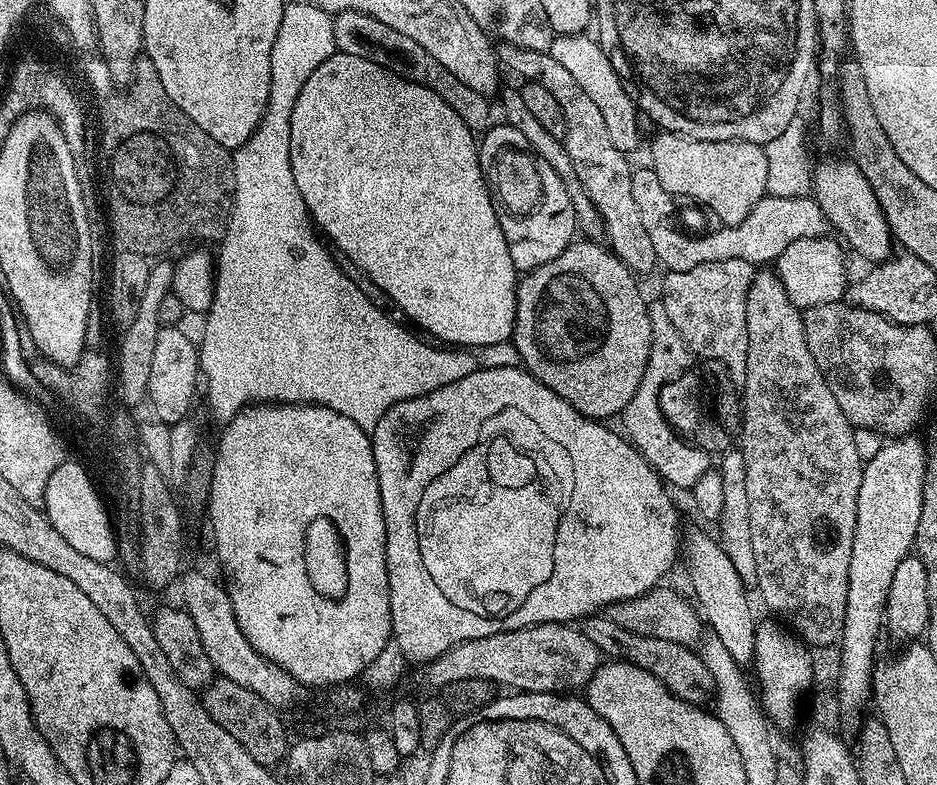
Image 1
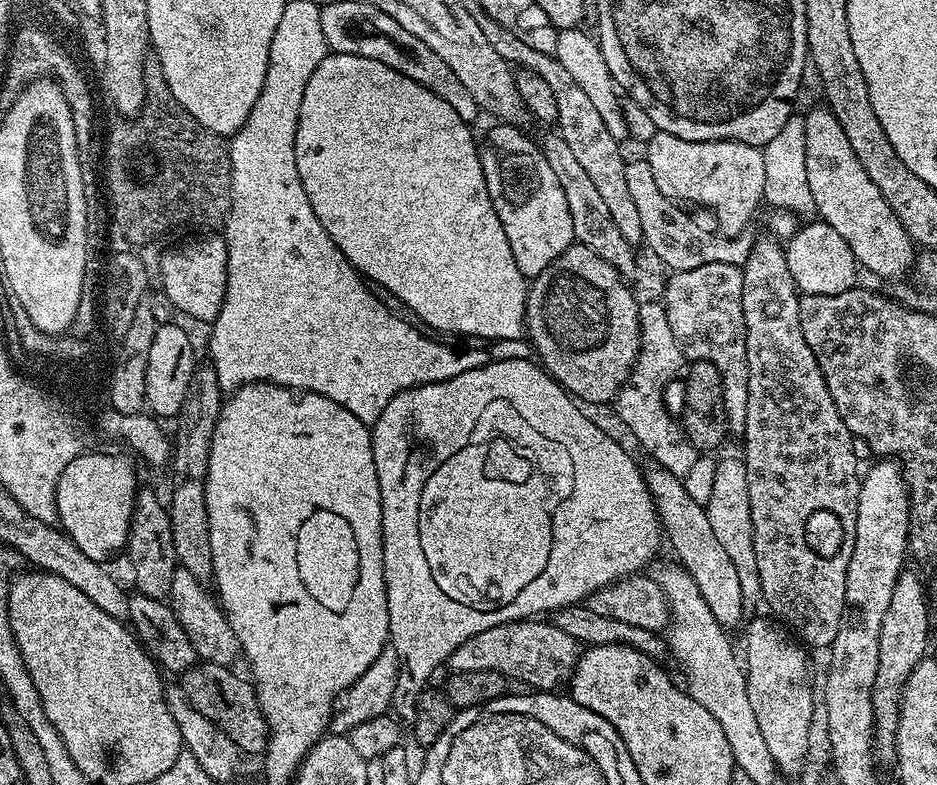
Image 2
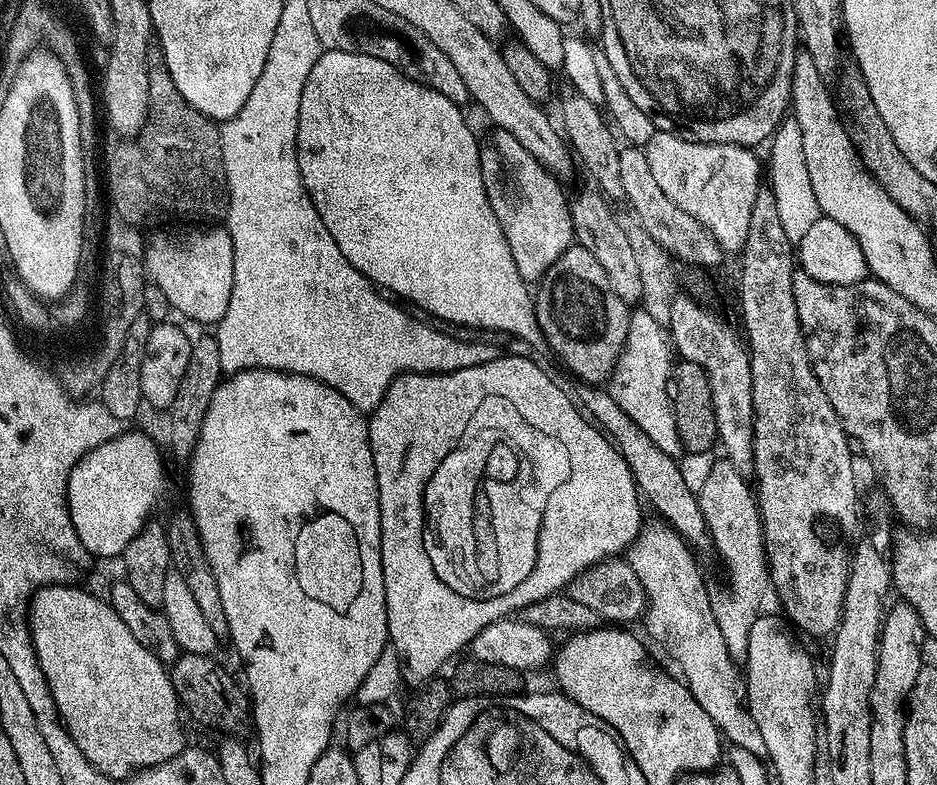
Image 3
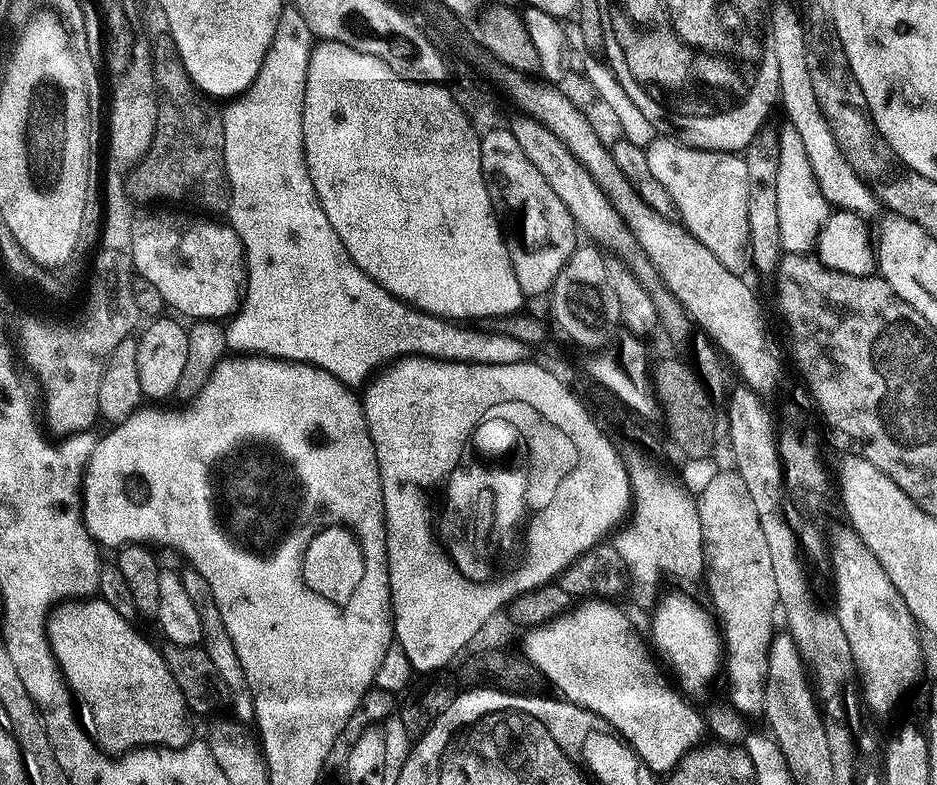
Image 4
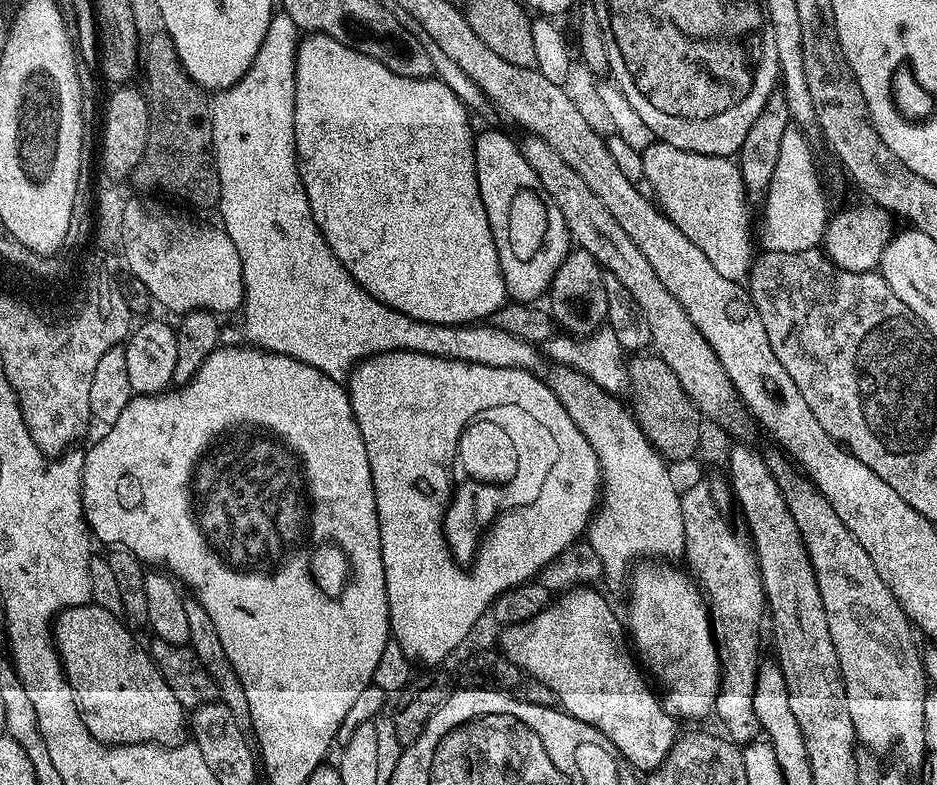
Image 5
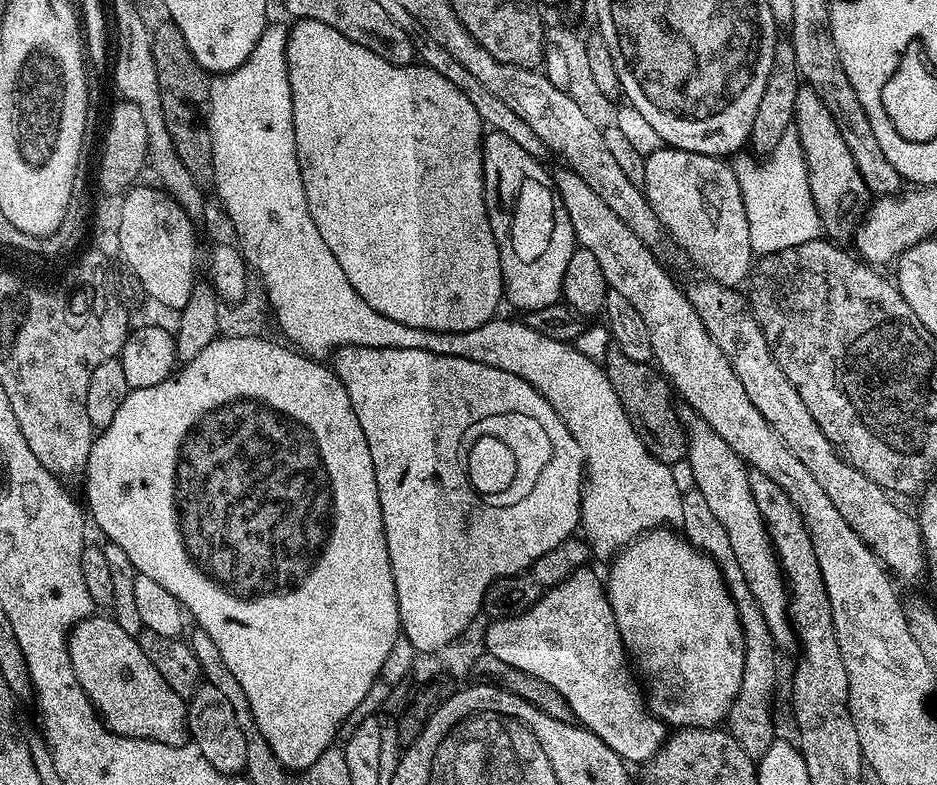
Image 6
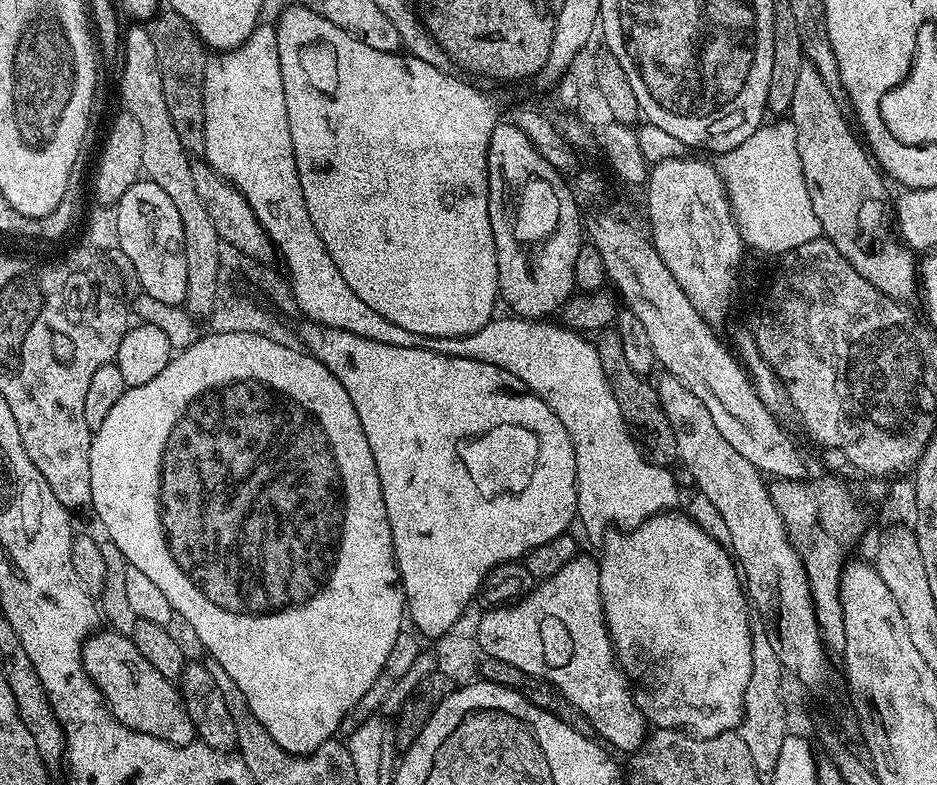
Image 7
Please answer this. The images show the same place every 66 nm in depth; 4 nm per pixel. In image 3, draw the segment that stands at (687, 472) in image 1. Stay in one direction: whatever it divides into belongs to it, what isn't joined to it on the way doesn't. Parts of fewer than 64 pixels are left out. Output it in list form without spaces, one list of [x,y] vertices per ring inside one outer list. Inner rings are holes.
[[[637,312],[631,316],[622,341],[623,350],[613,368],[608,391],[616,404],[650,438],[650,442],[654,442],[667,456],[681,457],[684,447],[677,432],[669,388],[674,368],[674,352],[663,325],[652,319],[650,314]]]

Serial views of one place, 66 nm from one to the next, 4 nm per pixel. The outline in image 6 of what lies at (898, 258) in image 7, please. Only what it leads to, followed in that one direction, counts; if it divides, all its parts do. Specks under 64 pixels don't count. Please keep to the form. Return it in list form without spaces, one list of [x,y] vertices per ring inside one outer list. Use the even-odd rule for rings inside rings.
[[[801,83],[798,98],[794,98],[794,114],[794,126],[798,130],[806,158],[810,192],[814,194],[814,204],[820,215],[823,231],[833,241],[844,242],[847,236],[849,239],[855,233],[857,224],[864,219],[864,213],[870,207],[868,186],[854,162],[854,154],[850,154],[850,149],[842,138],[842,130],[838,130],[838,122],[834,122],[834,114],[826,110],[826,102],[818,98],[809,84]]]

